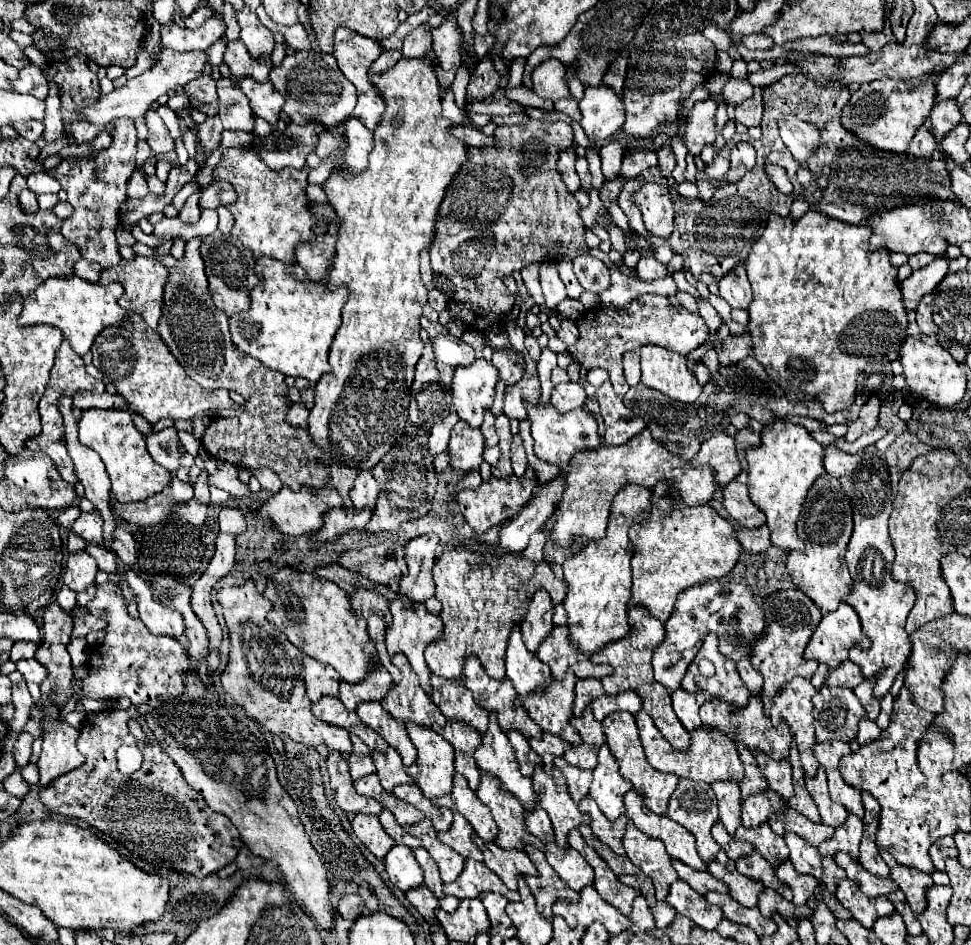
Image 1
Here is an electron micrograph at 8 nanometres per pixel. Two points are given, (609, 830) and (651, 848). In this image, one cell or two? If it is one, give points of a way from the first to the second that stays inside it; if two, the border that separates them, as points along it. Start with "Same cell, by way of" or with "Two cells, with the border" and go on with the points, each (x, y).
Two cells, with the border (626, 854), (625, 848), (622, 844), (622, 840), (625, 836), (628, 820)

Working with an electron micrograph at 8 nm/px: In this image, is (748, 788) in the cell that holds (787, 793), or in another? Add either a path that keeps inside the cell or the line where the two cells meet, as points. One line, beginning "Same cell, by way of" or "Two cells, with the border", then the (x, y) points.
Two cells, with the border (755, 754), (757, 765), (759, 766), (760, 772), (763, 774), (764, 782), (767, 782), (768, 788)

